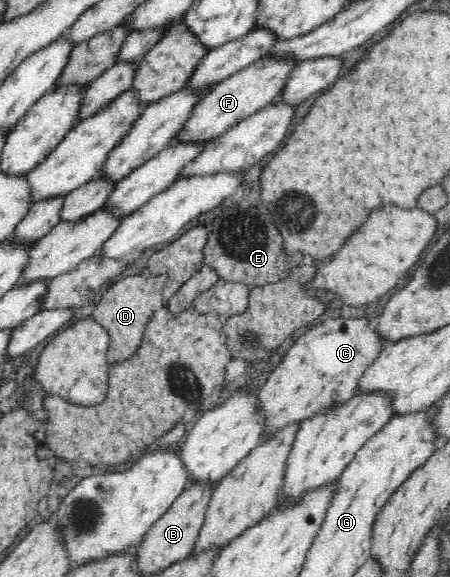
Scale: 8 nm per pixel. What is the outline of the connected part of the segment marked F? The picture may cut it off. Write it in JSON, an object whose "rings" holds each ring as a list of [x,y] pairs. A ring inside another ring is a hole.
{"rings":[[[259,58],[240,72],[217,83],[215,87],[212,86],[195,102],[187,121],[172,137],[172,143],[213,141],[266,105],[272,105],[272,101],[279,96],[283,84],[286,84],[289,74],[296,65],[294,62],[275,62],[272,58]]]}

